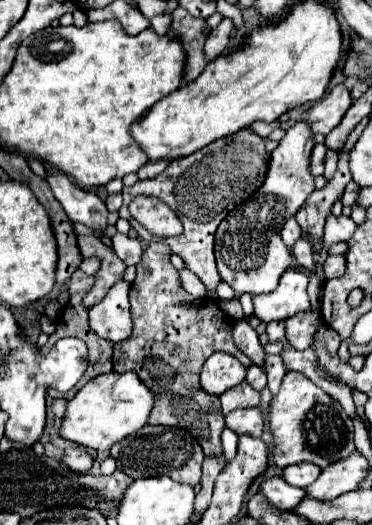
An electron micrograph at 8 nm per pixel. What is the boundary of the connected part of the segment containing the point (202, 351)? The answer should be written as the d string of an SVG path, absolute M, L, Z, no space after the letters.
M151 242L141 256L139 276L129 290L133 334L129 340L115 344L113 370L119 374L135 372L153 392L155 406L147 424L185 428L197 438L205 456L221 456L223 412L219 398L205 394L199 386L201 366L217 350L225 350L247 368L253 362L233 344L231 320L223 314L219 304L195 304L201 300L195 300L181 288L169 256L171 250L165 242Z

